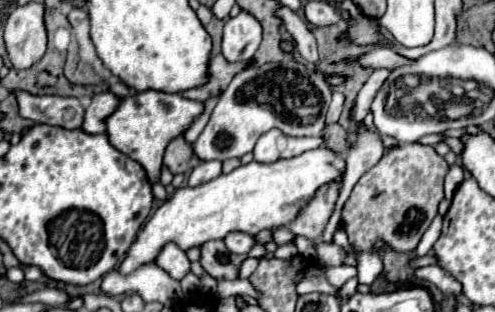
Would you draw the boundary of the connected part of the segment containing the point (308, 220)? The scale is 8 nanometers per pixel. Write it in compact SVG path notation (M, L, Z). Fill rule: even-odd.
M321 190L321 194L317 194L317 198L313 198L313 202L309 202L305 210L301 210L301 218L297 218L293 226L289 226L291 232L307 236L309 240L319 240L333 212L337 196L339 190Z

